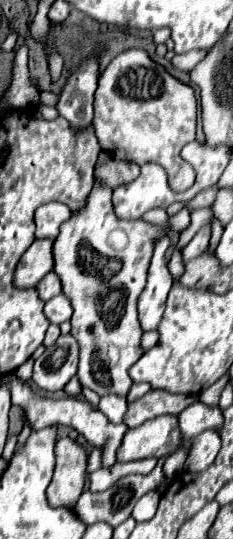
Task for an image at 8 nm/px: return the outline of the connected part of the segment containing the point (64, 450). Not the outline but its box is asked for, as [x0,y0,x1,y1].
[47,438,89,508]

